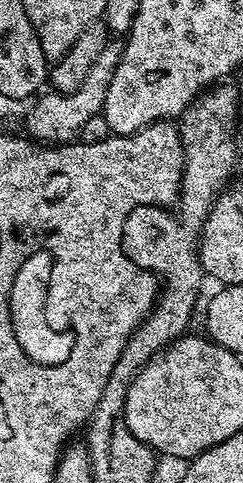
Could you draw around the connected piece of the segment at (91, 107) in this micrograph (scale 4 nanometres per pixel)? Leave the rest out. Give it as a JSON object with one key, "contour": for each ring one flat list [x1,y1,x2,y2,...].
{"contour":[[116,39,109,40,102,55,98,55,98,63,94,63,94,67,90,67,90,75,86,75,86,80,83,81,82,87,78,87,78,91,73,93,48,91,37,96,34,101,36,106,28,113,29,134,27,133,27,136,36,143,75,142,79,138,82,127,86,127,86,123,90,123,90,119,103,114,106,91,110,91,110,82,114,79,114,71,123,54,123,44]]}

